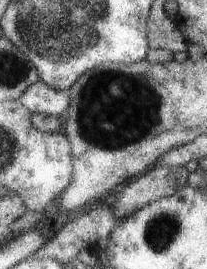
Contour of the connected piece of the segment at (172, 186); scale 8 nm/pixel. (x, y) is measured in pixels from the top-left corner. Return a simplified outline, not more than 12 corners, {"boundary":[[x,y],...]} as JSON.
{"boundary":[[156,165],[113,203],[124,219],[188,185],[185,167]]}

